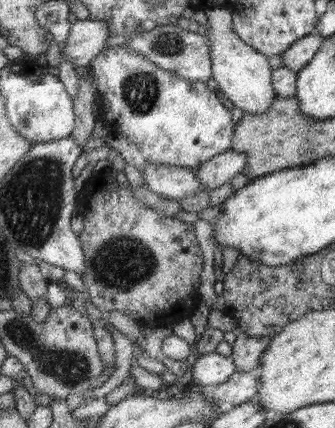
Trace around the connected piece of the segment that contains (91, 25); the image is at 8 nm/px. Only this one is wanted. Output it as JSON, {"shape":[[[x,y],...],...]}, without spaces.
{"shape":[[[85,19],[71,23],[69,38],[60,46],[62,60],[68,60],[76,67],[89,67],[105,48],[108,38],[106,22]]]}

